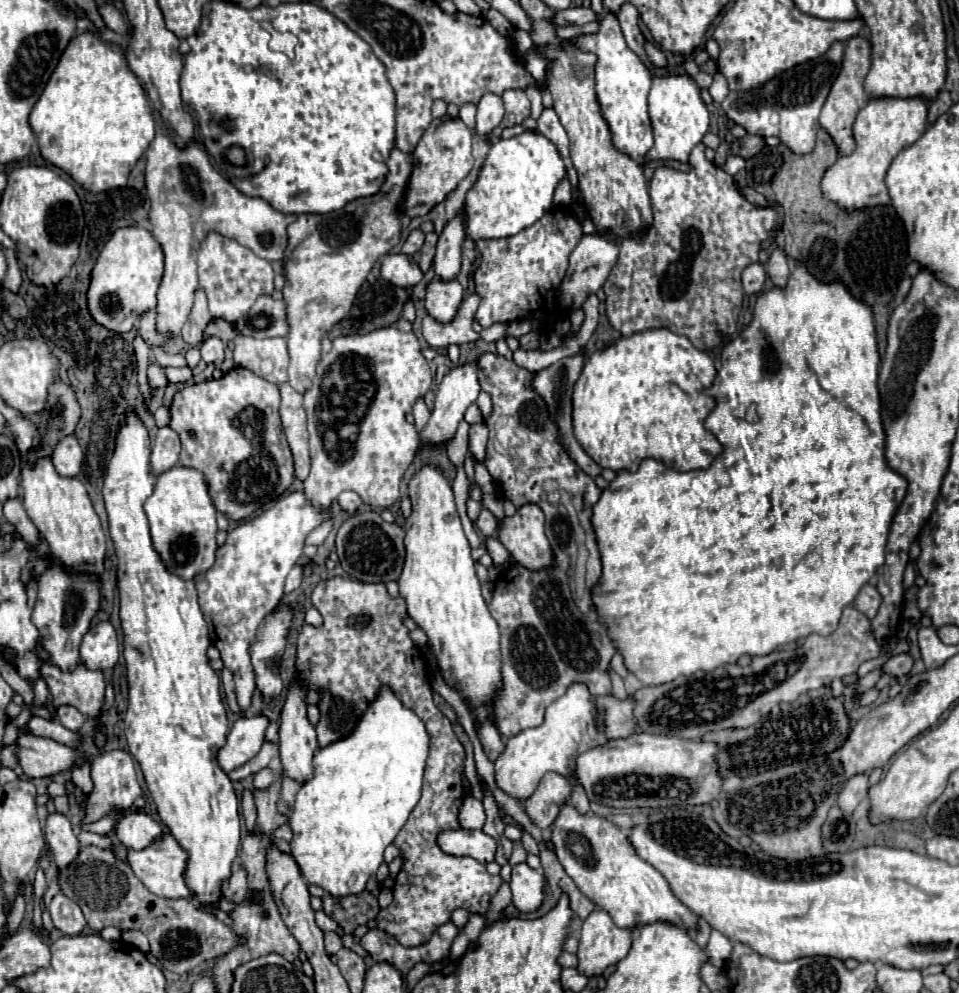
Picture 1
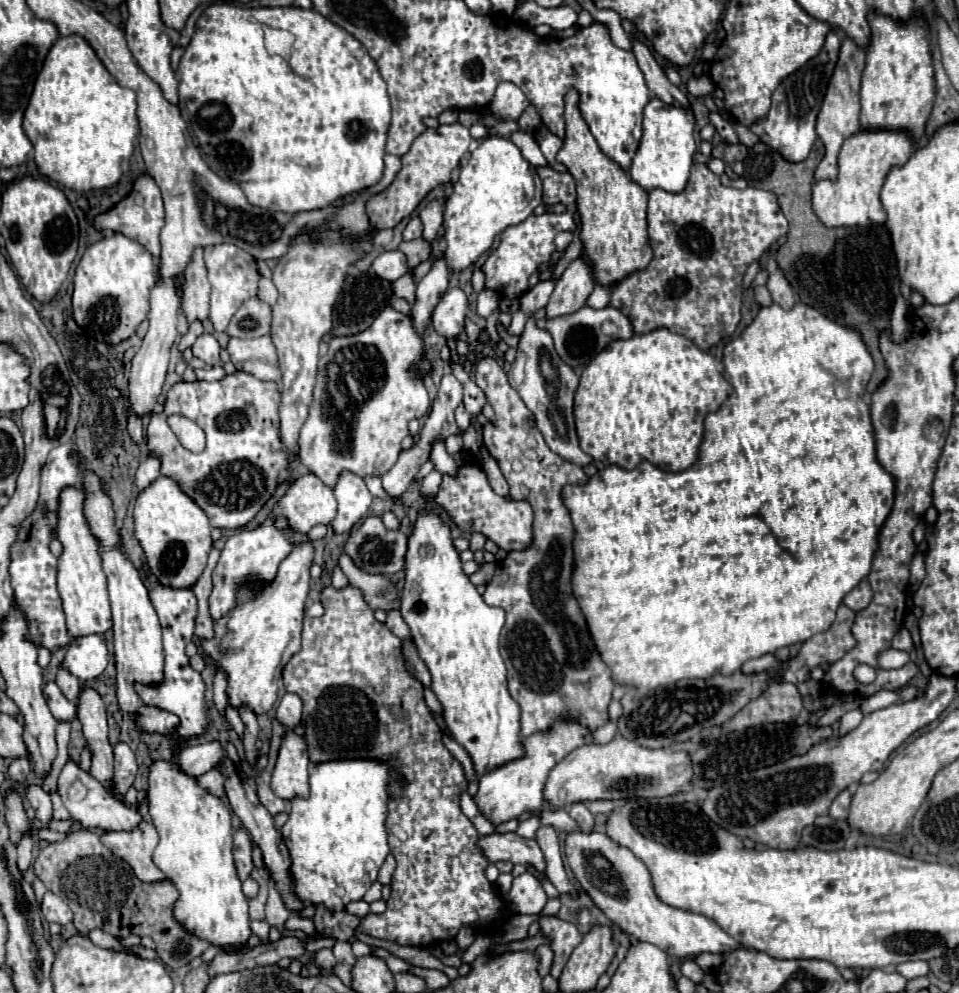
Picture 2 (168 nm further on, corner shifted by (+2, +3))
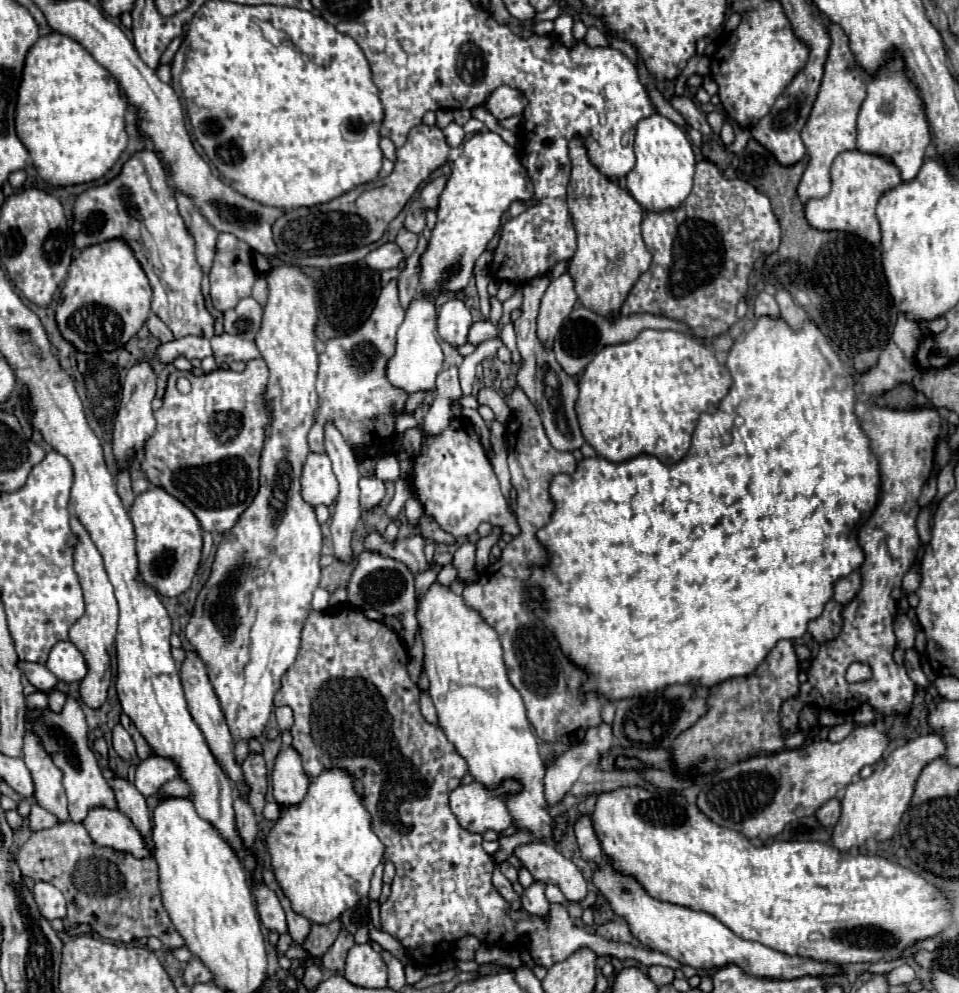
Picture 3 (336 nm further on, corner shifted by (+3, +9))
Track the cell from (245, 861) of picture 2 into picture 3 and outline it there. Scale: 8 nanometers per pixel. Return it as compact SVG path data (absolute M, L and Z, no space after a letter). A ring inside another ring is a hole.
M235 796L235 822L237 822L237 832L243 840L243 848L251 848L257 836L257 816L249 802L241 796Z

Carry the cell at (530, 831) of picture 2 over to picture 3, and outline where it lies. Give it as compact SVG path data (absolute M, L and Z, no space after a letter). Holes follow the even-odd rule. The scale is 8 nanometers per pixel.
M599 724L597 728L589 728L585 738L571 746L563 756L559 756L553 764L547 766L545 774L545 800L547 806L557 804L577 782L583 766L595 762L611 748L613 732L609 724Z

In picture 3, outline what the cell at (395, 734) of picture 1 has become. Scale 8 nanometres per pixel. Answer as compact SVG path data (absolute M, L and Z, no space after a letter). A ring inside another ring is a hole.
M327 768L311 780L309 792L303 802L289 806L289 810L283 810L281 818L273 824L267 836L267 848L271 854L275 878L289 898L293 910L315 924L337 920L345 910L351 910L355 902L369 892L369 880L375 866L383 862L385 852L385 846L371 828L371 816L365 808L365 802L355 790L355 780L345 768ZM357 880L361 882L361 886L357 892L353 892L351 886Z

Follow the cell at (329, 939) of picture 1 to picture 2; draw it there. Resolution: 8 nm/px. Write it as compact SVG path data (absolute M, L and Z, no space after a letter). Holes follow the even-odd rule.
M322 948L322 950L318 950L314 962L316 962L318 968L322 968L322 970L330 970L330 968L334 966L334 954L332 954L332 950L330 950L330 948Z

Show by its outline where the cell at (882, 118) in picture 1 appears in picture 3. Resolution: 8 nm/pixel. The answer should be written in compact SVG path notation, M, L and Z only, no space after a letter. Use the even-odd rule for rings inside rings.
M857 148L845 150L833 160L831 180L833 186L827 196L813 198L805 204L807 222L817 230L845 230L859 234L861 238L877 246L881 240L881 230L879 230L879 220L875 216L875 206L883 192L887 192L889 188L901 182L897 166L881 154L861 152Z

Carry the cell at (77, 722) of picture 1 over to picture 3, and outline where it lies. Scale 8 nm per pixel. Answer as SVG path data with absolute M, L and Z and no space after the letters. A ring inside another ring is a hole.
M19 662L19 668L25 672L27 680L31 680L31 684L45 692L45 694L51 694L57 686L57 678L47 670L47 666L43 664L31 664L31 662Z

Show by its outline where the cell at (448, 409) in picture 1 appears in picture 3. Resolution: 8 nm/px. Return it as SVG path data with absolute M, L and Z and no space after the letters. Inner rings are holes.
M361 478L359 490L361 490L361 508L363 510L377 506L387 494L385 482L379 480L379 478Z

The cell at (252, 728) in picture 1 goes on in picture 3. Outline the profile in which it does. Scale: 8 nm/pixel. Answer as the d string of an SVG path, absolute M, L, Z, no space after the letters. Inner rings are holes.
M153 754L137 766L137 770L135 770L135 788L143 796L153 796L153 794L159 792L159 788L165 782L169 782L177 776L179 776L179 766L177 766L175 760Z

